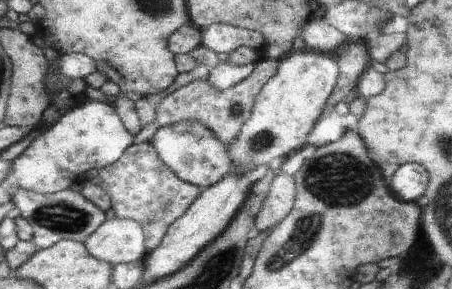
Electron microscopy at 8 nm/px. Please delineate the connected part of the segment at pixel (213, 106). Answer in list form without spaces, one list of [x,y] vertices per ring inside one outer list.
[[[259,59],[254,64],[251,74],[239,84],[220,91],[216,89],[208,79],[197,79],[175,90],[169,96],[162,99],[157,107],[157,126],[169,126],[175,123],[195,122],[207,127],[220,143],[227,148],[238,139],[242,126],[251,114],[255,99],[265,83],[275,76],[278,62],[272,63],[269,59]]]

